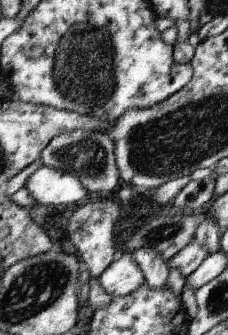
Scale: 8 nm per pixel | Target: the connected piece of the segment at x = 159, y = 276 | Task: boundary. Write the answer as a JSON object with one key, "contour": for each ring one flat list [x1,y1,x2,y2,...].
{"contour":[[138,248,132,252,132,260,144,276,148,288,162,288,168,280,168,264,152,248]]}

